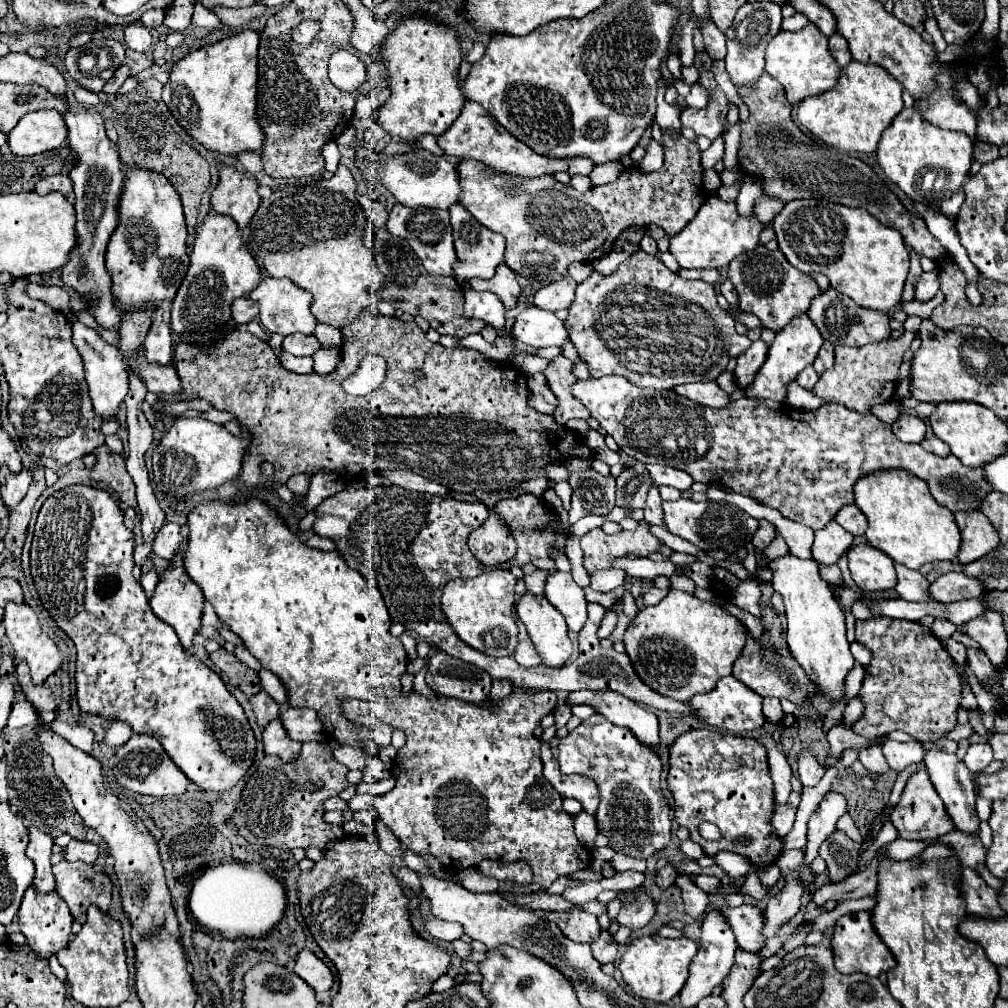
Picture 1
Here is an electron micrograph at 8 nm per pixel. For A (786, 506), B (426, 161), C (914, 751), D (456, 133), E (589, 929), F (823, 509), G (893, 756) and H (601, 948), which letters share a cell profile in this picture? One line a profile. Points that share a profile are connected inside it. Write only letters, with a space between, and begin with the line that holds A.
A F
B
C G
D
E
H

